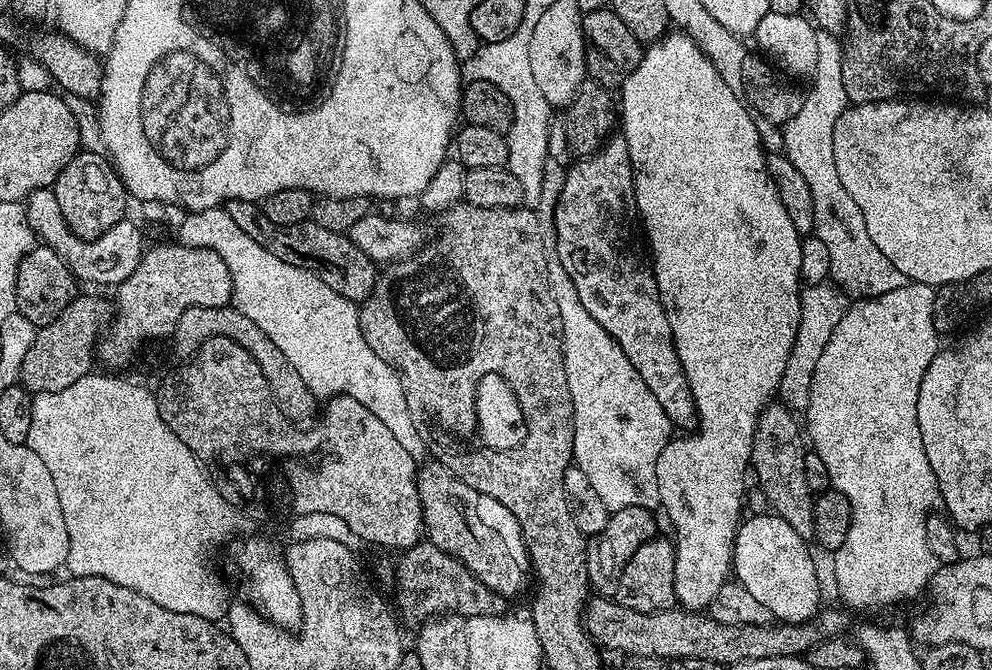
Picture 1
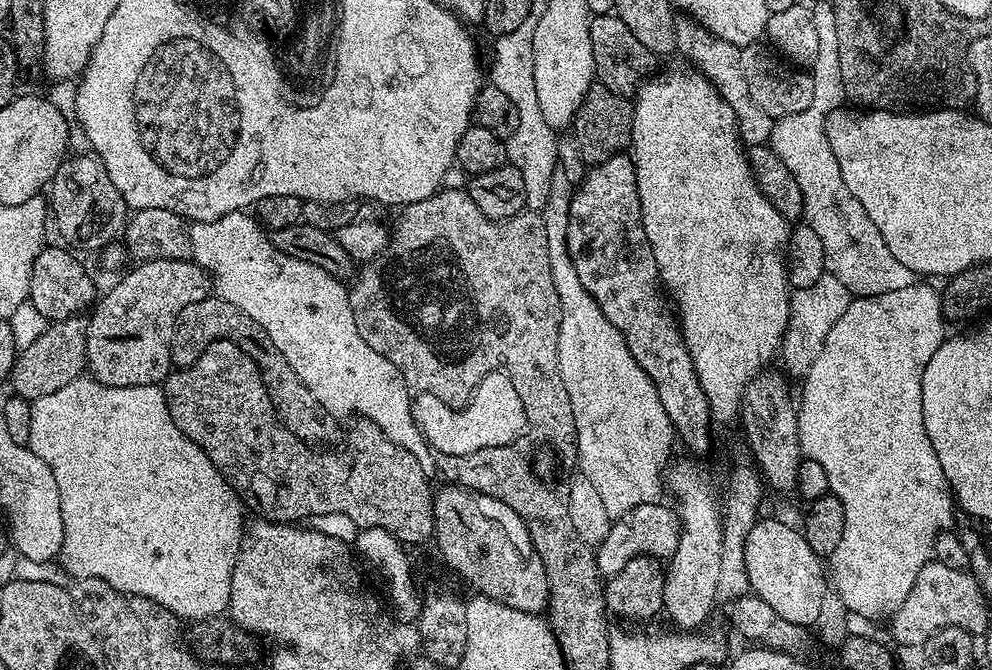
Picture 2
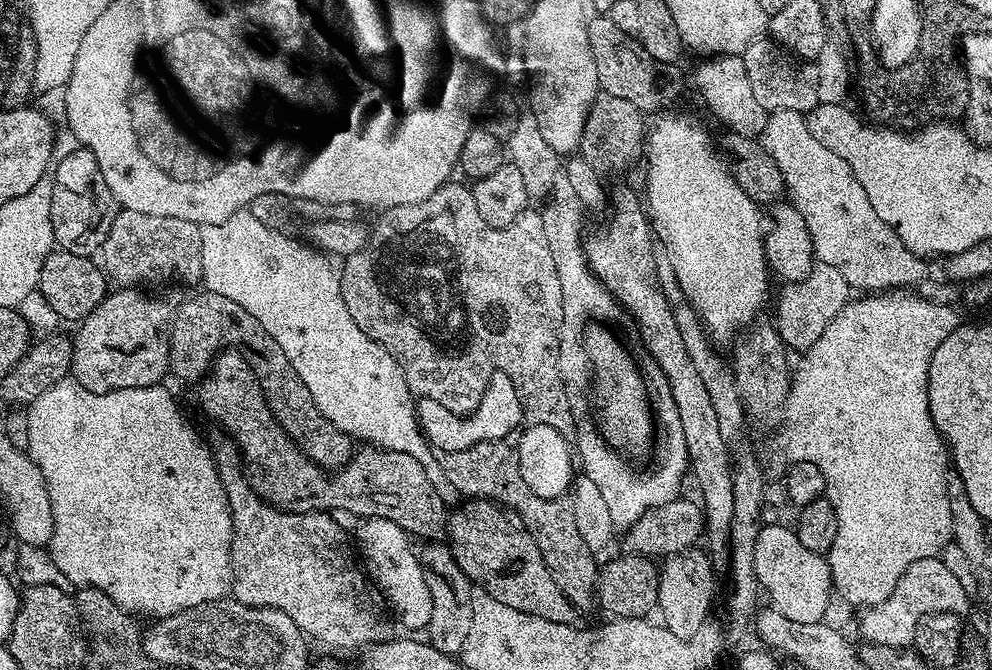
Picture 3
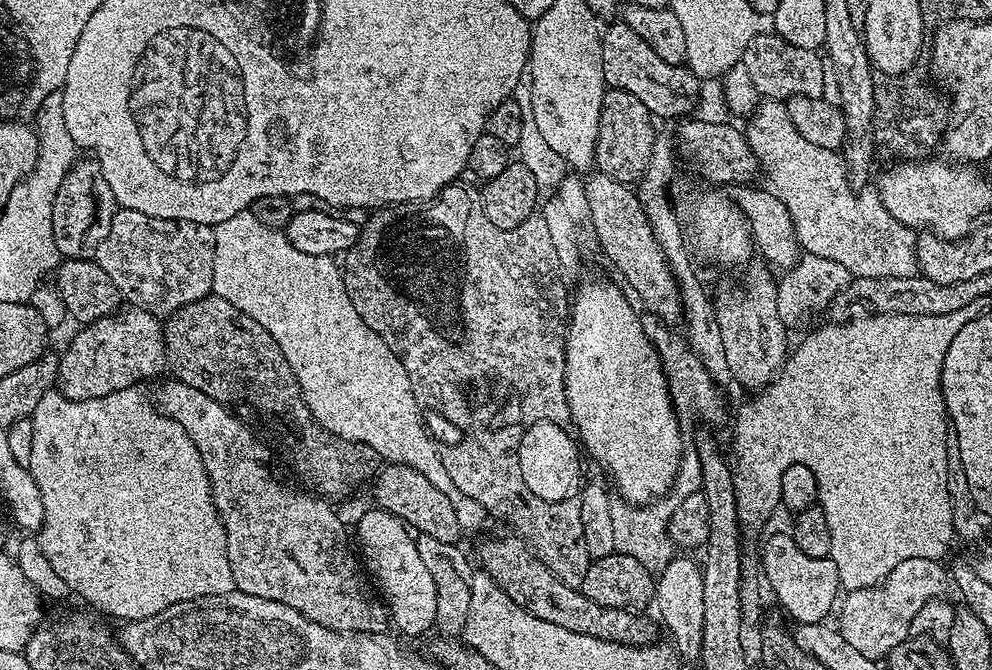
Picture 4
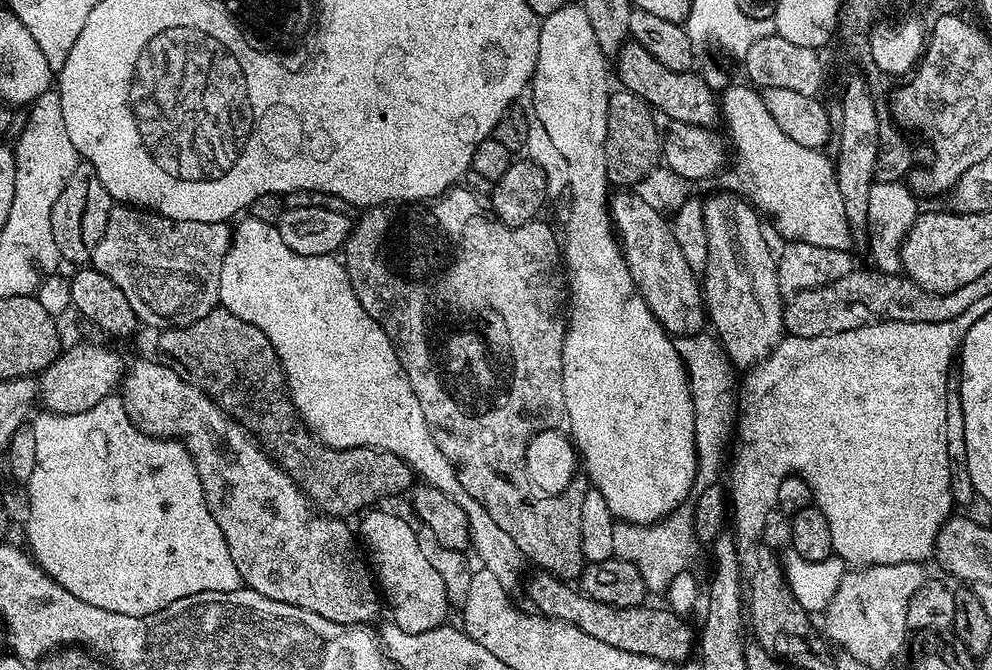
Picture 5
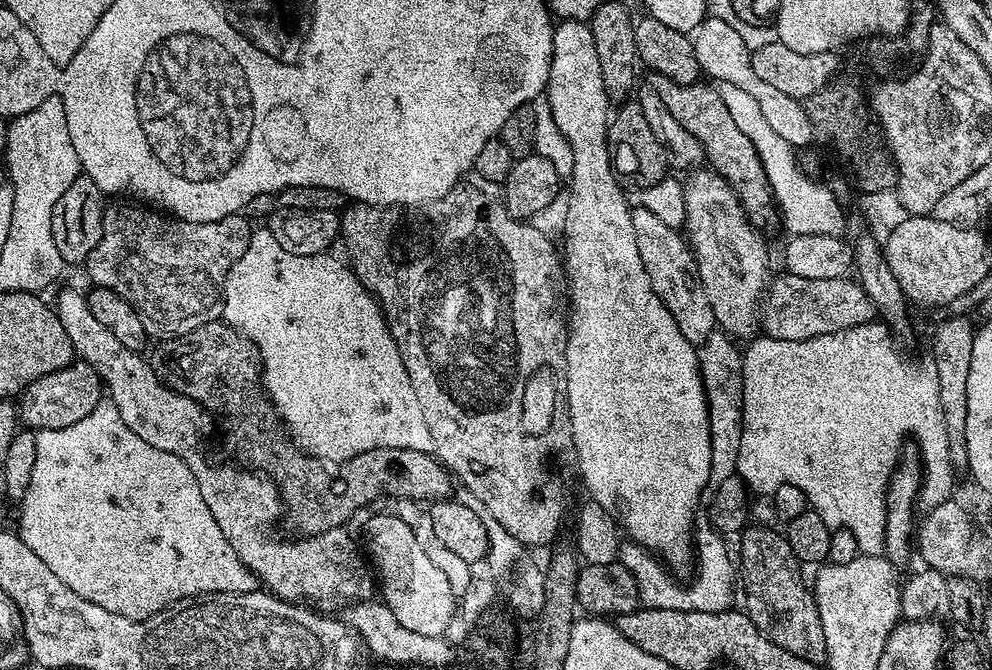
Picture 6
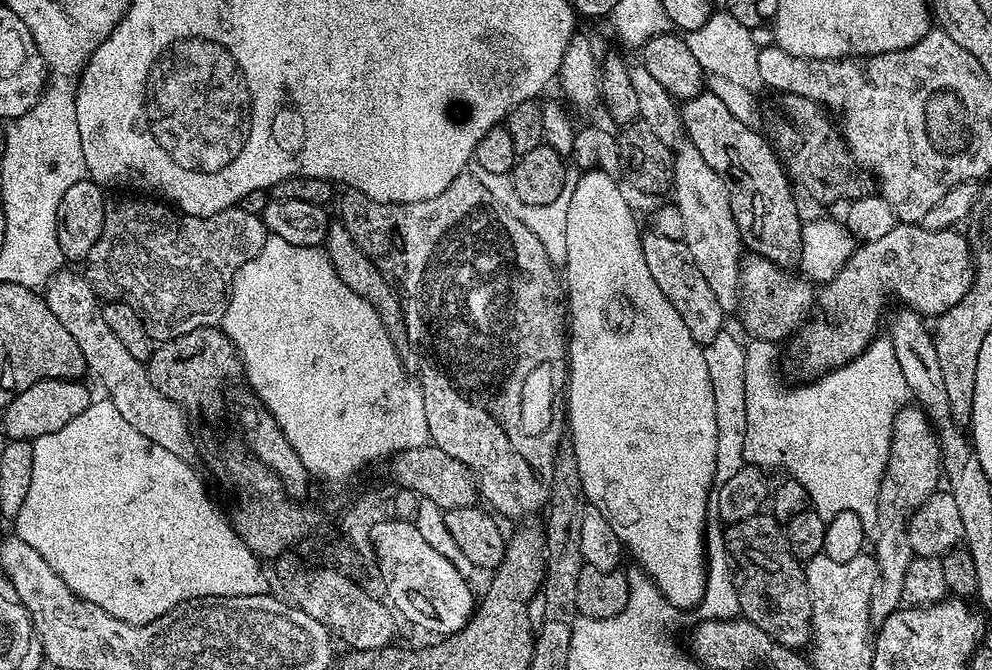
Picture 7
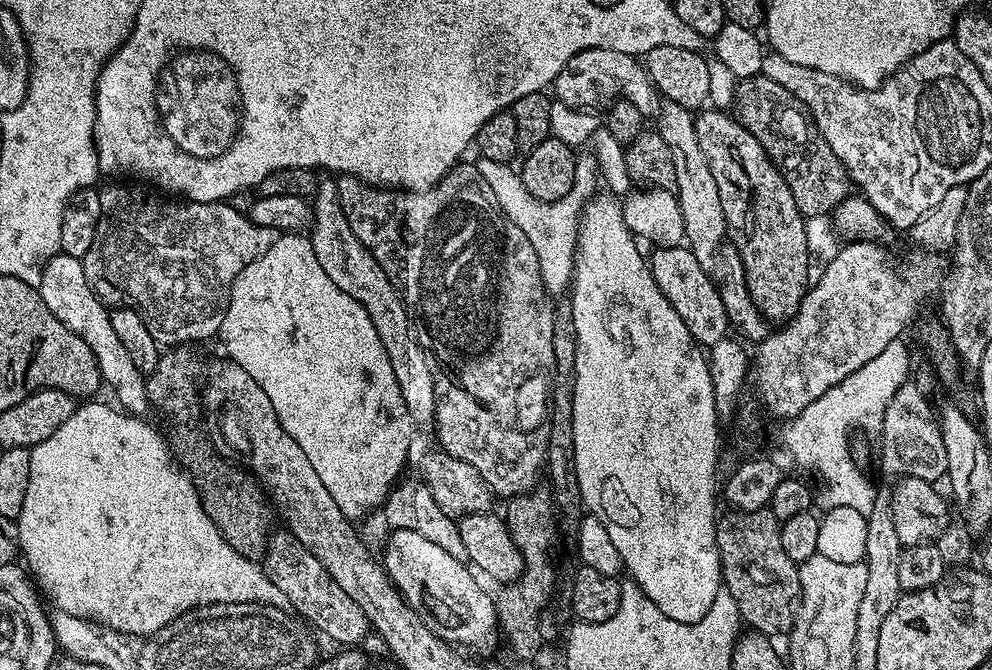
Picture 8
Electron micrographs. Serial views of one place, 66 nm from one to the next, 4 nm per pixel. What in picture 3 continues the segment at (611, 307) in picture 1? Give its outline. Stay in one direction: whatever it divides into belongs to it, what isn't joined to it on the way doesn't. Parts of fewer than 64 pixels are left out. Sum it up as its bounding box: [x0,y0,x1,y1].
[584,188,734,574]

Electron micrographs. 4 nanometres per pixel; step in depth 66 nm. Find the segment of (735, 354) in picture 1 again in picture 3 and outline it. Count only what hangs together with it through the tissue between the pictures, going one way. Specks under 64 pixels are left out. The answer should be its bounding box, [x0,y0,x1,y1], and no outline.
[646,110,770,640]

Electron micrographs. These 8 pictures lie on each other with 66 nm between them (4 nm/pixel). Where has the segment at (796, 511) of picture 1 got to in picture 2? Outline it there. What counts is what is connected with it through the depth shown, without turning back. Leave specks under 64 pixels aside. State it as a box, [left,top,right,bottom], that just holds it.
[742,370,802,492]

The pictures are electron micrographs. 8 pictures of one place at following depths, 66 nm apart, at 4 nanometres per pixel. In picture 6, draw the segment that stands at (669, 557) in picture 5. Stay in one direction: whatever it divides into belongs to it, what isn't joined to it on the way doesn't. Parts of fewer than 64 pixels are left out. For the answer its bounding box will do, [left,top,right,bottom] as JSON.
[618,508,736,612]

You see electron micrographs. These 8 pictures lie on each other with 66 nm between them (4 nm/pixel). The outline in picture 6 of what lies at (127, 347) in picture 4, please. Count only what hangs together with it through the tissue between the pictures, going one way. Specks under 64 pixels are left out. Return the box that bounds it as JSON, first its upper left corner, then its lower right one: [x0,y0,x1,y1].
[18,362,102,430]

